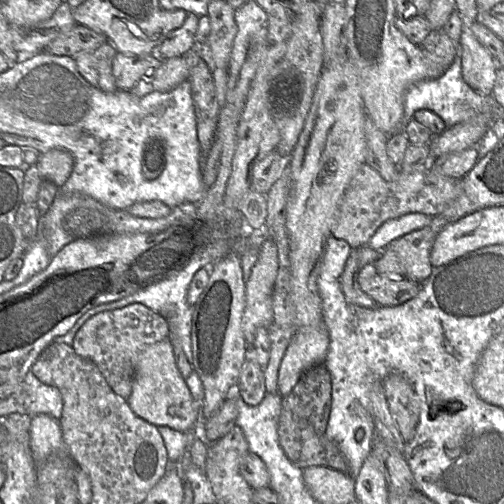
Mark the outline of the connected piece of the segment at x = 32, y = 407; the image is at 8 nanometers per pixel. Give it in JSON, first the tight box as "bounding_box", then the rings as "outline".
{"bounding_box":[23,371,63,421],"outline":[[[30,371],[24,377],[23,385],[28,396],[28,415],[46,414],[59,421],[63,399],[60,391],[39,381]]]}

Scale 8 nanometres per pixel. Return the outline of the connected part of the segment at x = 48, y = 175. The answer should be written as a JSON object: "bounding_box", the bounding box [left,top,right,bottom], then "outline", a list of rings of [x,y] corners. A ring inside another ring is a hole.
{"bounding_box":[36,148,74,187],"outline":[[[53,148],[41,154],[36,165],[43,180],[48,180],[60,187],[71,174],[74,159],[69,151]]]}

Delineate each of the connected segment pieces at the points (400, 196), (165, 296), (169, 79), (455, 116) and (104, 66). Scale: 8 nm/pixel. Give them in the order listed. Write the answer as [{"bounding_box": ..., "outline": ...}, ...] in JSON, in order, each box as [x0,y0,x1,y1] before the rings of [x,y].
[{"bounding_box":[331,143,461,308],"outline":[[[409,143],[398,165],[400,176],[397,180],[386,181],[377,171],[364,163],[358,168],[347,186],[331,236],[345,241],[352,248],[340,277],[343,294],[349,303],[366,308],[378,306],[358,285],[360,270],[357,249],[368,246],[370,238],[384,222],[409,213],[421,213],[433,217],[440,214],[460,195],[461,179],[424,170],[429,157],[429,143],[421,145]]]},{"bounding_box":[105,261,204,364],"outline":[[[191,261],[187,266],[185,266],[180,272],[175,274],[169,280],[162,280],[150,287],[143,289],[143,291],[138,291],[123,299],[105,303],[105,311],[111,311],[116,309],[121,309],[131,304],[139,303],[143,304],[155,313],[162,316],[168,325],[169,338],[172,341],[177,341],[188,360],[188,362],[193,364],[193,353],[192,353],[192,340],[191,340],[191,330],[192,330],[192,316],[193,316],[193,306],[187,301],[187,293],[189,285],[192,281],[195,273],[202,269],[204,264],[196,261]]]},{"bounding_box":[130,56,190,97],"outline":[[[183,56],[163,59],[160,67],[150,77],[138,80],[130,92],[137,97],[154,91],[168,92],[187,80],[189,75],[190,67]]]},{"bounding_box":[400,55,500,129],"outline":[[[458,55],[443,75],[436,79],[422,80],[413,84],[404,96],[404,114],[400,129],[413,119],[414,113],[419,109],[427,109],[437,114],[446,127],[452,127],[461,122],[469,122],[477,115],[493,115],[496,118],[500,114],[491,94],[484,95],[475,92],[468,86],[462,77],[461,58]]]},{"bounding_box":[75,41,117,93],"outline":[[[109,41],[97,49],[75,57],[78,72],[92,86],[111,93],[117,90],[112,74],[112,63],[117,51]]]}]

